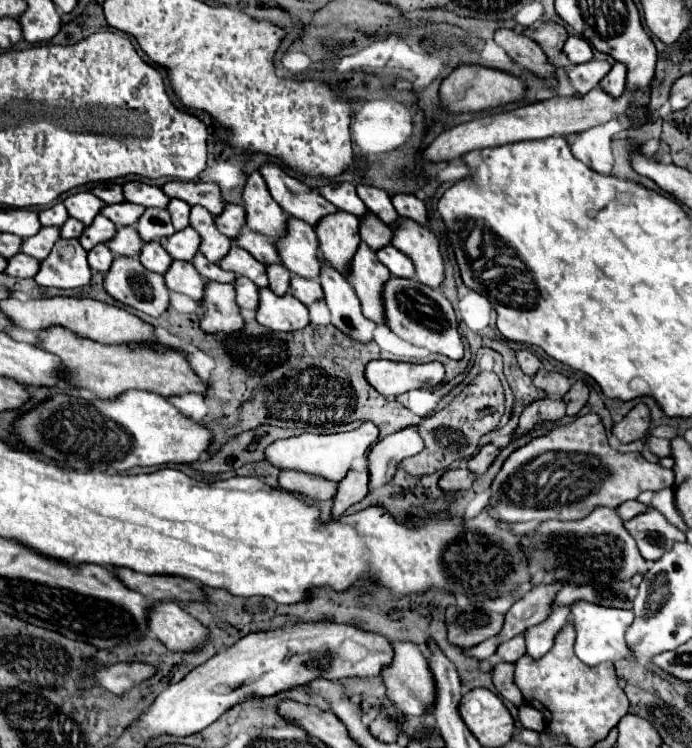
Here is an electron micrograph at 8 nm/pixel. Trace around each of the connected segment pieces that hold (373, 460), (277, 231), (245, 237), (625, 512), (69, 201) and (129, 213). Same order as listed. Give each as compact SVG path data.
M408 426L376 442L368 454L368 474L370 474L368 490L372 492L388 484L396 472L396 464L406 456L418 454L422 448L424 442L418 436L416 426Z
M252 172L248 176L242 200L246 208L246 226L250 230L266 234L270 238L284 234L286 216L270 196L264 178L258 172Z
M242 228L242 232L238 234L238 240L234 240L234 244L248 250L262 264L280 262L274 244L270 240L266 240L266 236L258 236L258 234L250 232L248 228Z
M630 500L630 502L622 504L622 508L616 508L616 512L618 512L618 516L622 516L622 520L630 520L630 518L642 514L644 510L646 510L646 506L640 504L638 500Z
M76 192L64 200L64 206L72 218L82 220L84 224L90 224L94 216L100 212L100 208L106 204L98 200L92 192Z
M108 204L106 208L102 208L102 216L110 218L116 226L132 226L136 224L136 220L140 218L140 214L144 212L144 208L140 204Z

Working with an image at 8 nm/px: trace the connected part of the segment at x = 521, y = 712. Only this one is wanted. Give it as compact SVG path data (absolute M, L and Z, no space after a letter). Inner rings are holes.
M522 704L518 708L518 720L524 728L530 728L530 730L536 730L536 732L542 732L542 728L545 726L545 720L543 714L540 714L536 708L528 706L528 704Z

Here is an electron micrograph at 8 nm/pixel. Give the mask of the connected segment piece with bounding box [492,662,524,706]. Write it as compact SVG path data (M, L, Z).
M494 662L494 668L492 668L492 682L496 686L496 690L500 692L502 698L510 700L512 704L520 706L524 700L522 700L522 694L520 690L516 688L514 680L512 680L512 672L514 672L514 664L506 664L506 662Z

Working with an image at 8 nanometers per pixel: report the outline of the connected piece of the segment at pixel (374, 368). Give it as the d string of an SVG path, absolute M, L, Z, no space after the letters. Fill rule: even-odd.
M372 360L364 368L364 376L372 388L384 396L396 398L414 388L432 388L442 382L444 366L440 362L410 364L392 360Z

